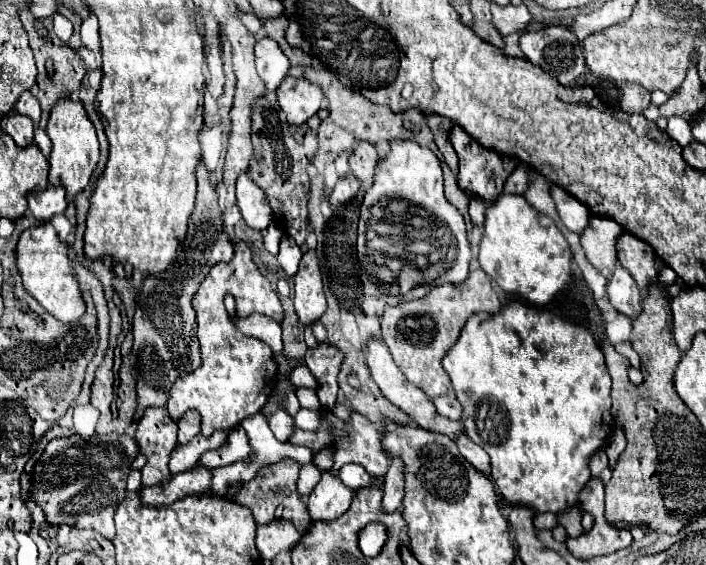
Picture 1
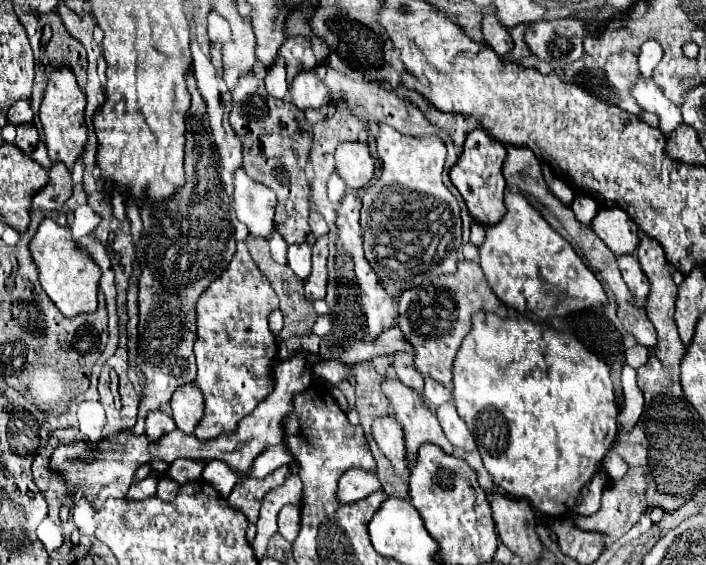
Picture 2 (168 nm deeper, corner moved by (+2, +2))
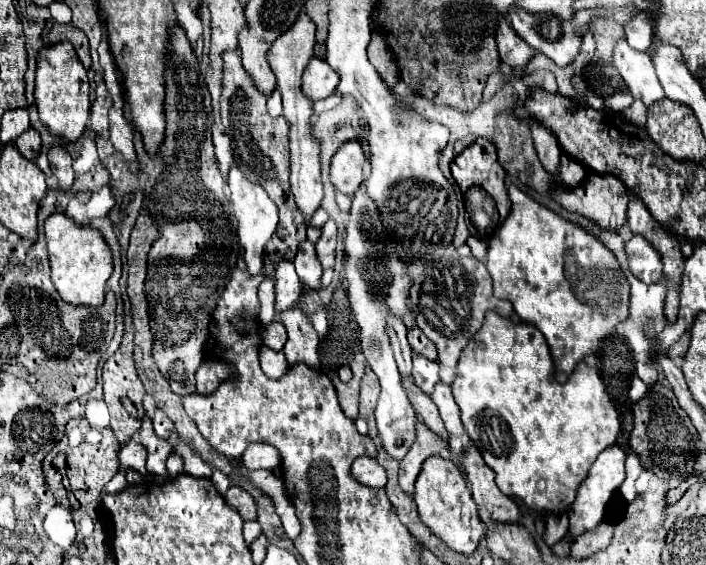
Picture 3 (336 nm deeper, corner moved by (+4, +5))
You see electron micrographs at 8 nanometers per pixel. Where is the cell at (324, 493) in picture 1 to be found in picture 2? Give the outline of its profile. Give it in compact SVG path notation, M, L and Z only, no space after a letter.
M352 468L342 474L338 484L338 498L344 504L356 502L360 498L366 498L368 494L380 490L380 480L376 472L368 472L364 468Z

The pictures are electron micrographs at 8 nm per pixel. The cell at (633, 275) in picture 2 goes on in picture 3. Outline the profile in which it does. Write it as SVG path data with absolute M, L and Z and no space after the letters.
M634 235L626 243L626 255L630 263L630 271L644 283L658 283L662 279L662 263L658 261L658 253L654 253L652 245L646 239Z

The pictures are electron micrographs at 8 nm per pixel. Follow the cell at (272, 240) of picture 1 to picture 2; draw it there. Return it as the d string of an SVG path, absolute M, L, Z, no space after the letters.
M274 232L270 238L270 252L278 264L286 264L286 250L288 250L288 244L284 242L284 238L280 238L278 232Z

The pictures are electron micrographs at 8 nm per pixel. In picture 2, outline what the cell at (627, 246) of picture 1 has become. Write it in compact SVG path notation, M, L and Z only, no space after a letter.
M602 206L600 212L592 218L590 228L616 256L632 254L640 242L640 232L636 222L630 220L628 212L624 212L622 208Z

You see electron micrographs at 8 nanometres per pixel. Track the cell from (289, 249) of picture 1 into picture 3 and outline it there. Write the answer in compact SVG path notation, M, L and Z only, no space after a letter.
M304 241L298 247L298 253L294 257L294 267L296 267L296 273L298 273L298 277L300 277L302 283L306 283L312 289L320 287L322 267L318 265L316 251L314 251L314 245L310 241Z

